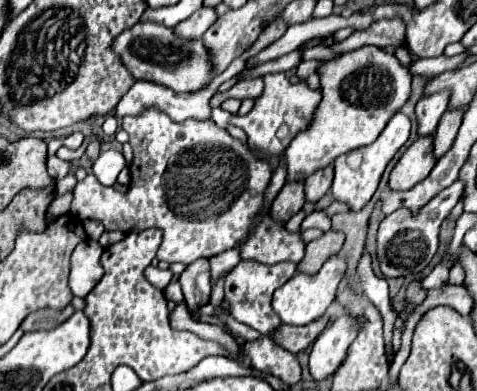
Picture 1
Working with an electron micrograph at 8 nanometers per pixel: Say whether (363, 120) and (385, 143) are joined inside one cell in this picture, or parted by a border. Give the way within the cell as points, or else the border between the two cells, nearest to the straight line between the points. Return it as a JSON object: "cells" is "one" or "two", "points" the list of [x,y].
{"cells":"two","points":[[333,165],[334,160],[338,156],[347,154],[356,148],[372,144],[380,136],[390,118],[401,111]]}

